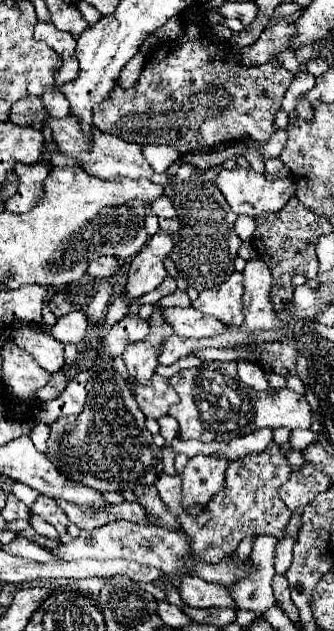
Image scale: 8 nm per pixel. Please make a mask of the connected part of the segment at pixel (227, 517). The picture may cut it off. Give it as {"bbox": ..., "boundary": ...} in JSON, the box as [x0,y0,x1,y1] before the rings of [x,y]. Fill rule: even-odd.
{"bbox":[156,443,292,561],"boundary":[[[270,443],[270,447],[260,455],[250,455],[244,461],[232,461],[226,469],[226,485],[212,497],[210,505],[206,507],[200,517],[188,517],[180,509],[180,477],[170,475],[158,475],[156,477],[156,489],[160,493],[160,499],[164,505],[180,519],[182,531],[192,537],[192,549],[196,549],[196,557],[208,557],[208,561],[216,561],[216,557],[224,557],[228,549],[236,549],[238,543],[246,535],[274,535],[282,537],[282,531],[292,515],[292,511],[284,505],[284,501],[278,495],[278,489],[282,483],[286,483],[290,477],[290,467],[282,451],[276,443]]]}

